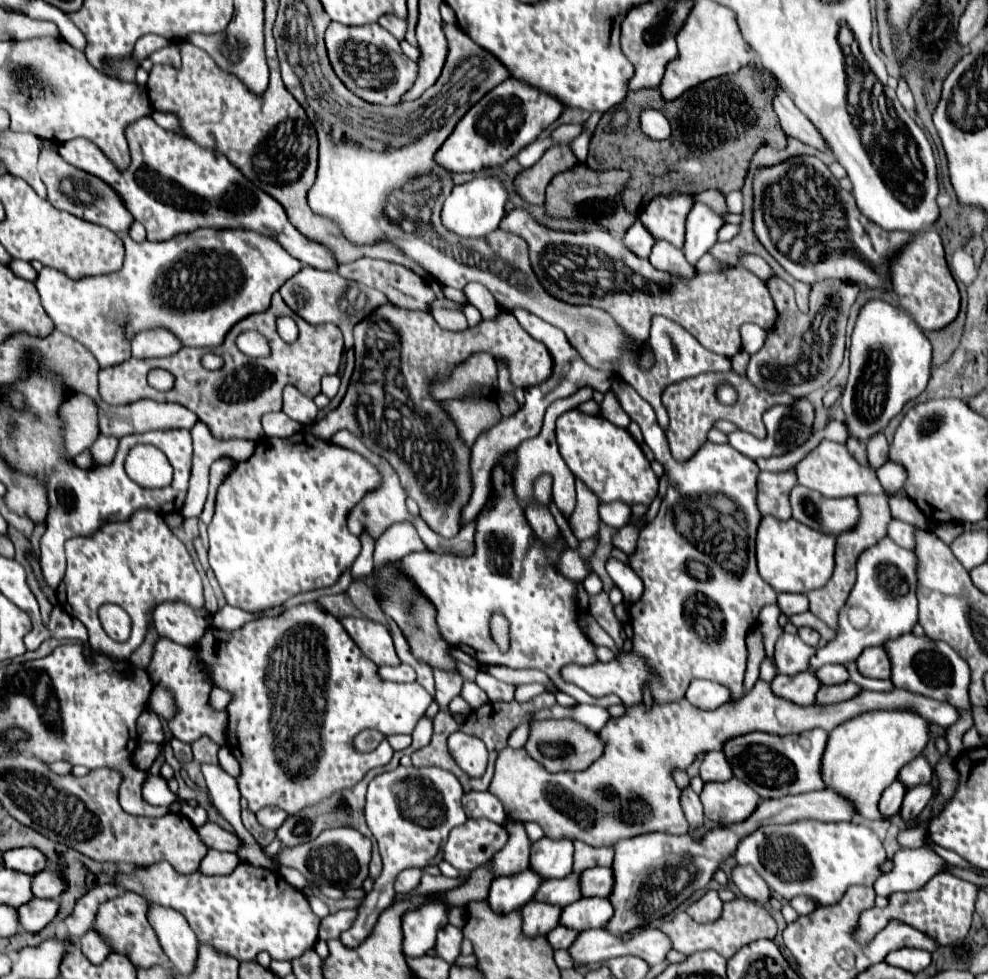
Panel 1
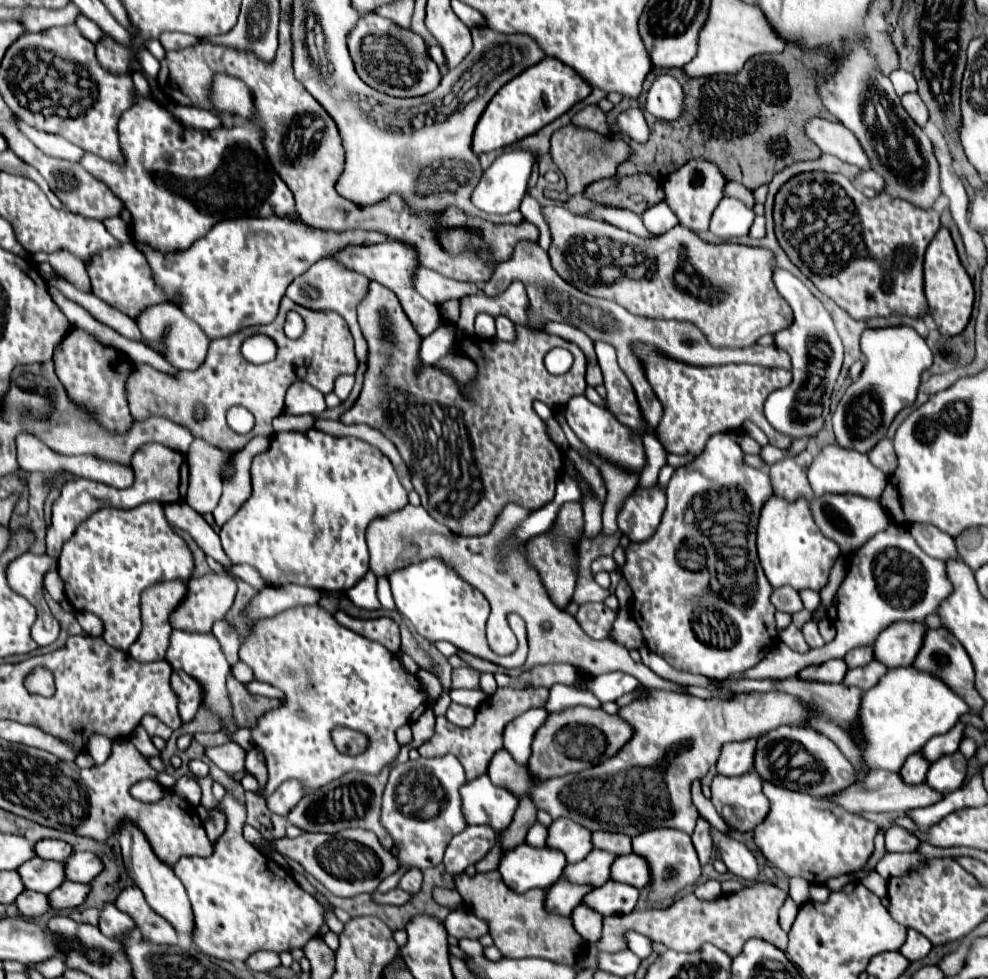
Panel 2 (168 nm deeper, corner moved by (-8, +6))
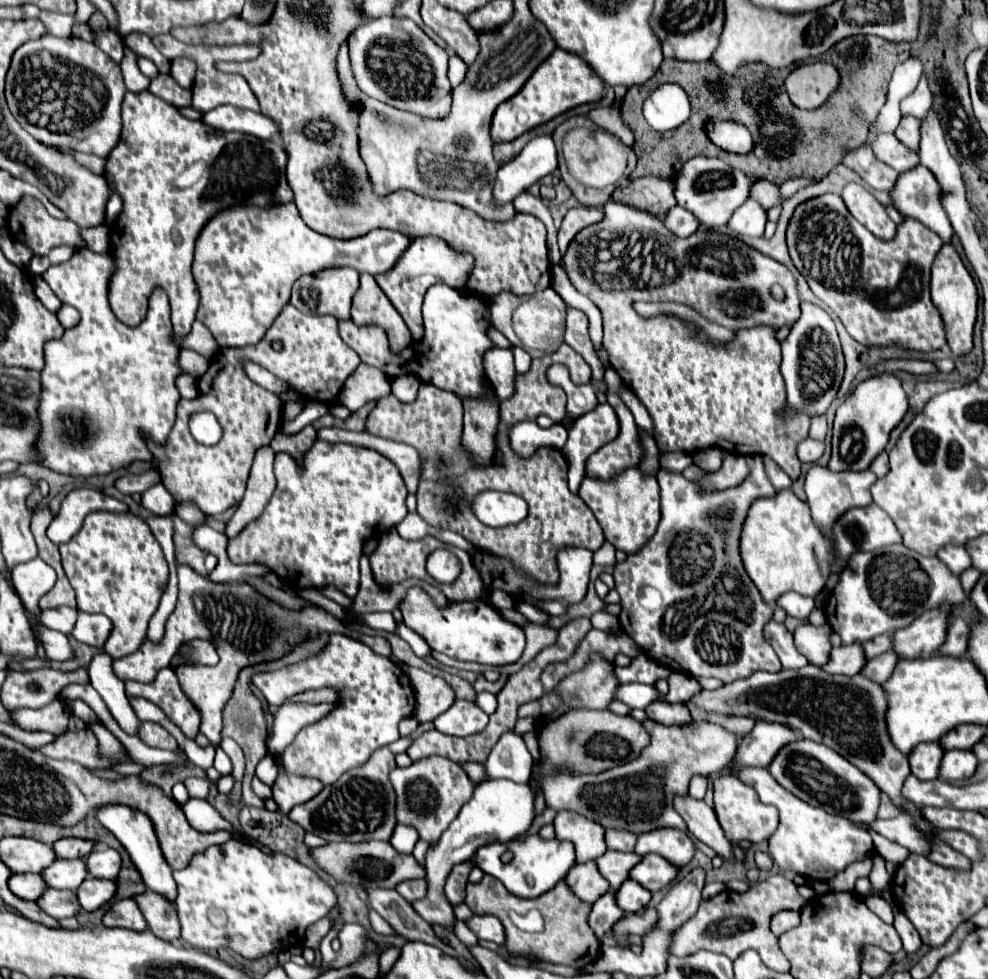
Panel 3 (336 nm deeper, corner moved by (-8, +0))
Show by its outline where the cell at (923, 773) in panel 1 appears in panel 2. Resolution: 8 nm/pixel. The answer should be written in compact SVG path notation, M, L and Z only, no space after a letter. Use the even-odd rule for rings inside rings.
M956 723L948 733L940 735L940 737L932 737L932 741L928 741L928 745L924 745L924 749L922 749L924 755L928 757L928 761L934 763L934 761L938 761L944 755L954 753L958 749L958 745L960 745L962 729L964 729L964 725Z

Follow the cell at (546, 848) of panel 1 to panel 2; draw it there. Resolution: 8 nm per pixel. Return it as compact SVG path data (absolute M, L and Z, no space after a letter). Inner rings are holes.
M556 819L548 829L546 847L562 851L568 863L578 863L592 851L590 831L572 819Z

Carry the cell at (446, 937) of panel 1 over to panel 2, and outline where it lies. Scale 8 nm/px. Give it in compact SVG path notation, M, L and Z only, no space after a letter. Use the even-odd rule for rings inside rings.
M468 909L452 911L452 913L446 917L444 925L446 925L448 935L452 935L452 937L456 937L456 939L464 939L464 937L468 937L468 939L480 939L482 935L488 933L488 925L486 925L482 919L478 919L478 917L476 917L472 911L468 911Z

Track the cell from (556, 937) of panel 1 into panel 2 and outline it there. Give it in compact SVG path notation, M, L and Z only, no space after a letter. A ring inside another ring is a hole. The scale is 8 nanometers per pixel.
M578 905L574 911L572 911L572 925L576 931L580 931L580 937L588 943L594 943L600 939L600 933L602 933L602 915L592 911L590 907L586 905Z

